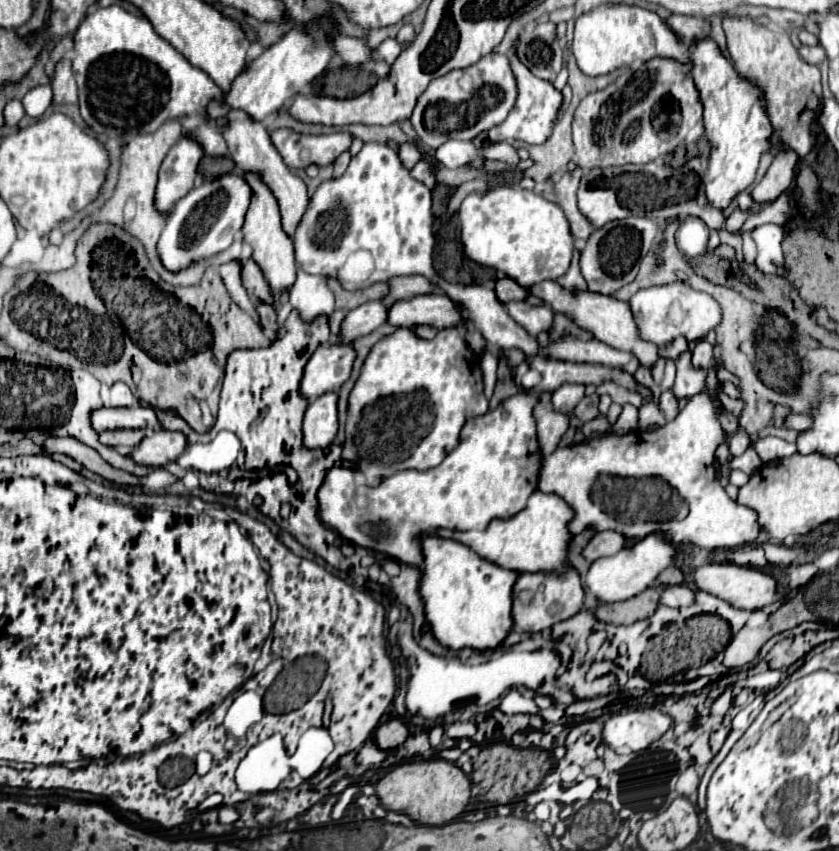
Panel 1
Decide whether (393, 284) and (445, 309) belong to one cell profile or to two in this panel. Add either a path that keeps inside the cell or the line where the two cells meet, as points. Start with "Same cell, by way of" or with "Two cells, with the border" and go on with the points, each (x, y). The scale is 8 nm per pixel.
Two cells, with the border (391, 304), (394, 304), (396, 301), (413, 299), (414, 297), (416, 297), (416, 295), (432, 294), (439, 290)

